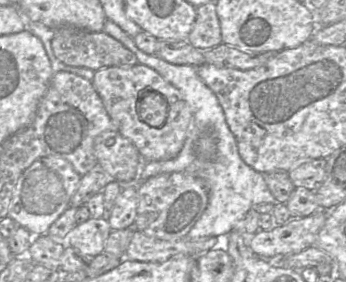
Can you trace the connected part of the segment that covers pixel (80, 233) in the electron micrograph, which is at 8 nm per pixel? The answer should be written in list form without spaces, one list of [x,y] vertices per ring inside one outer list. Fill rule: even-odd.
[[[106,216],[102,218],[89,218],[82,224],[75,225],[66,235],[73,248],[83,255],[93,258],[104,252],[105,242],[112,229]]]

